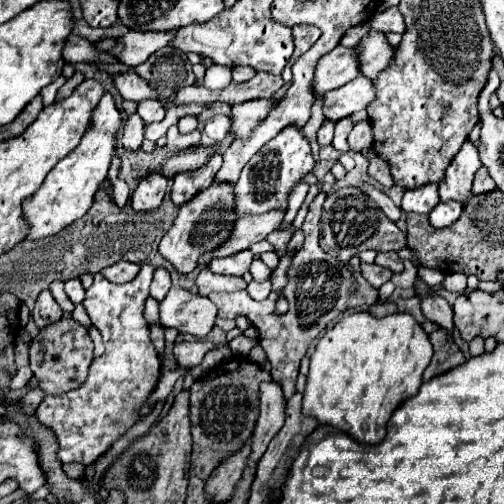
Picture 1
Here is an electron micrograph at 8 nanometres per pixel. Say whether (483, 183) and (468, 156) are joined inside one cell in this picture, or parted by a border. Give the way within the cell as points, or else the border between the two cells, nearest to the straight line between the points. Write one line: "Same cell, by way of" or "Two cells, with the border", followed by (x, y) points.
Two cells, with the border (471, 195), (471, 187), (473, 184), (474, 176), (483, 165)

